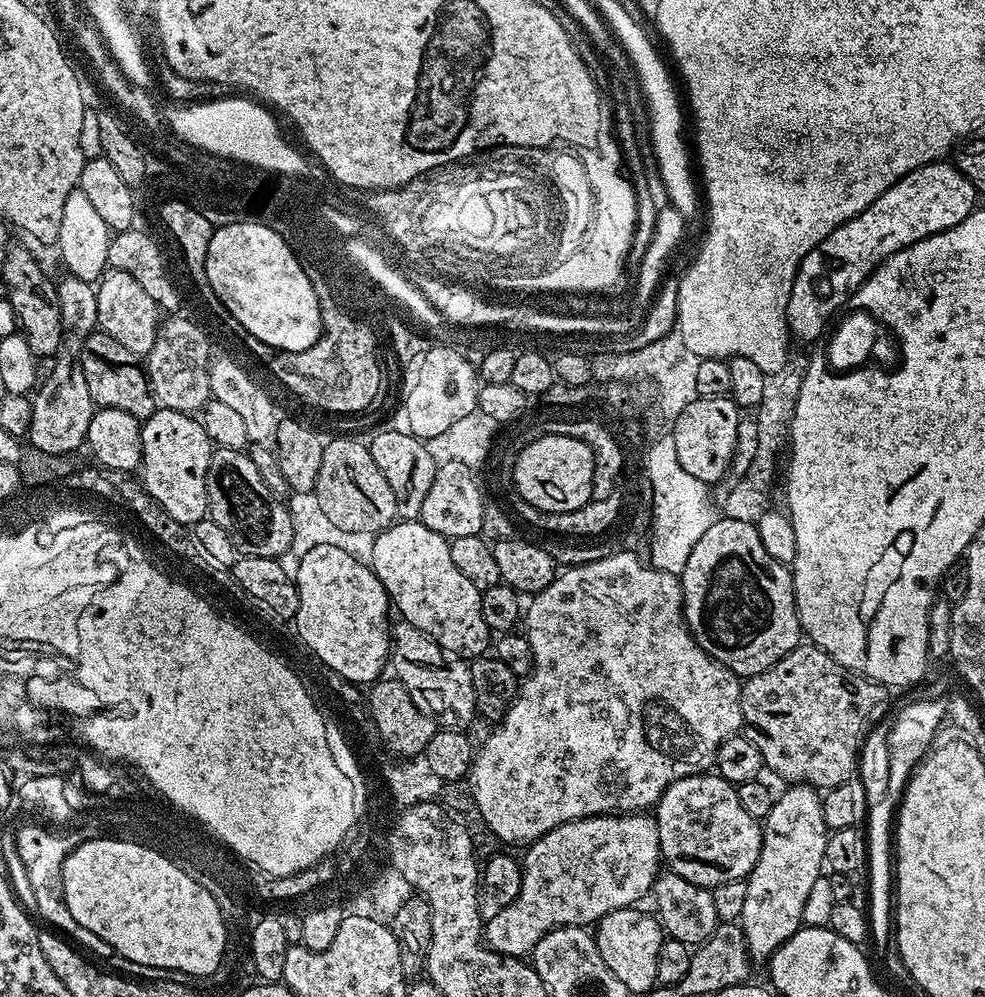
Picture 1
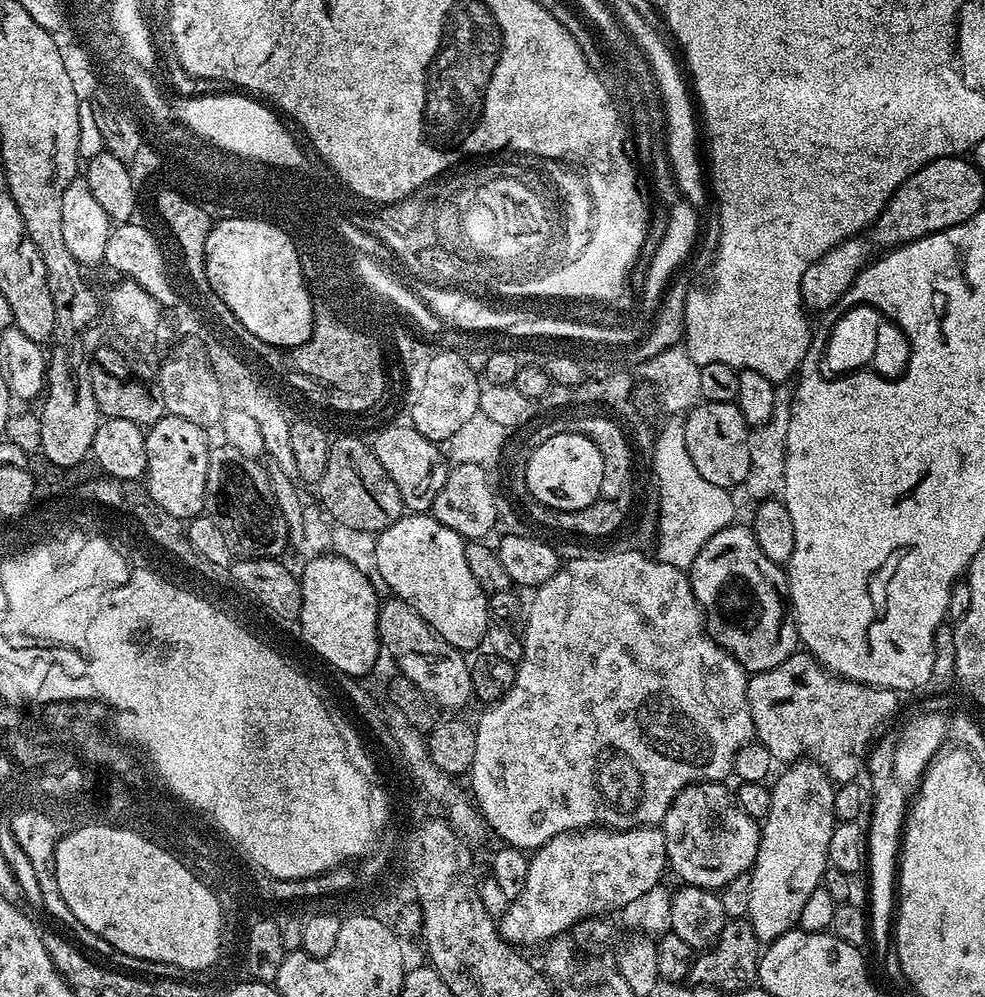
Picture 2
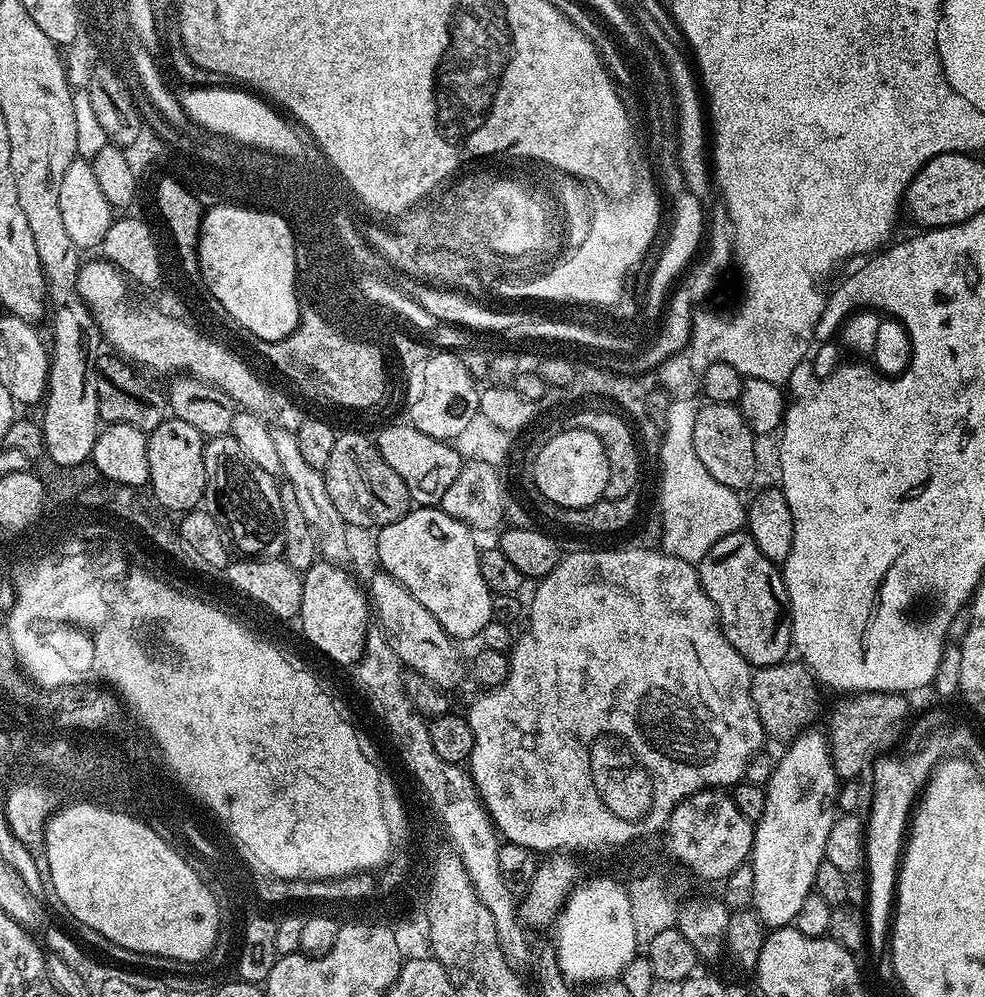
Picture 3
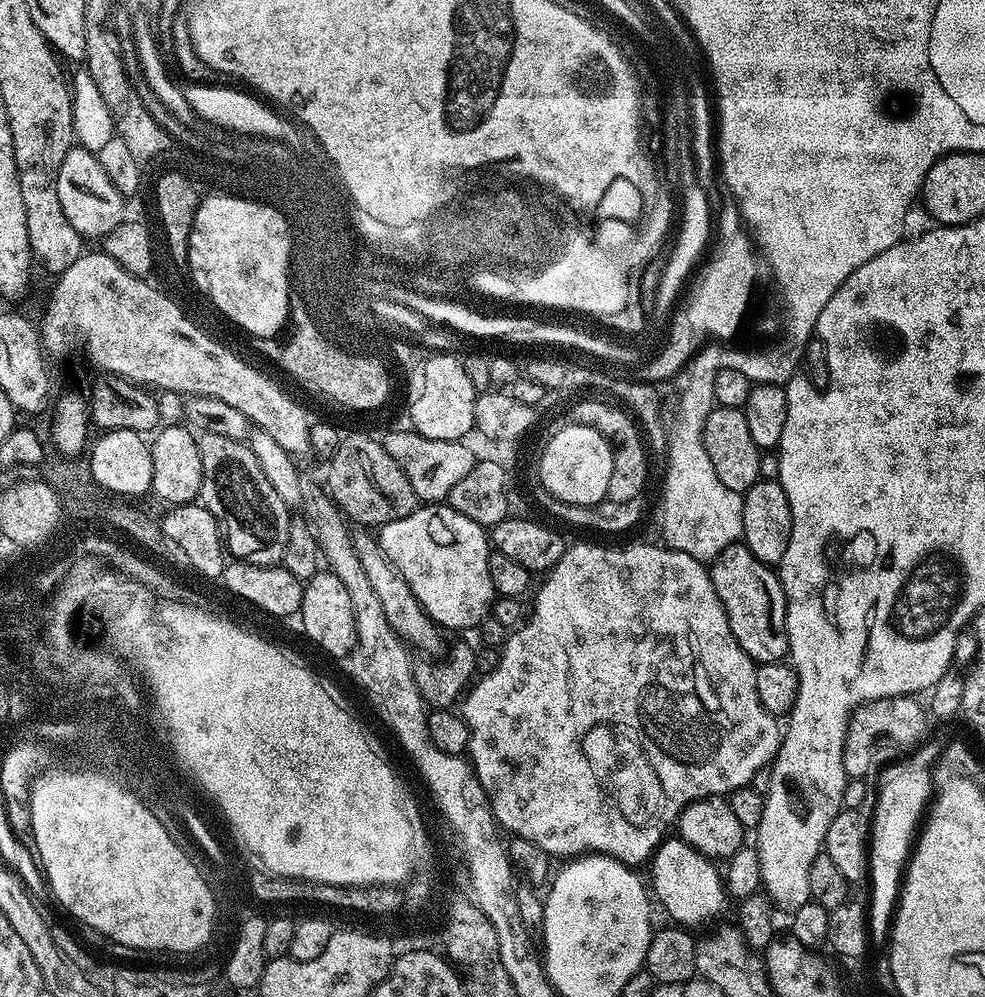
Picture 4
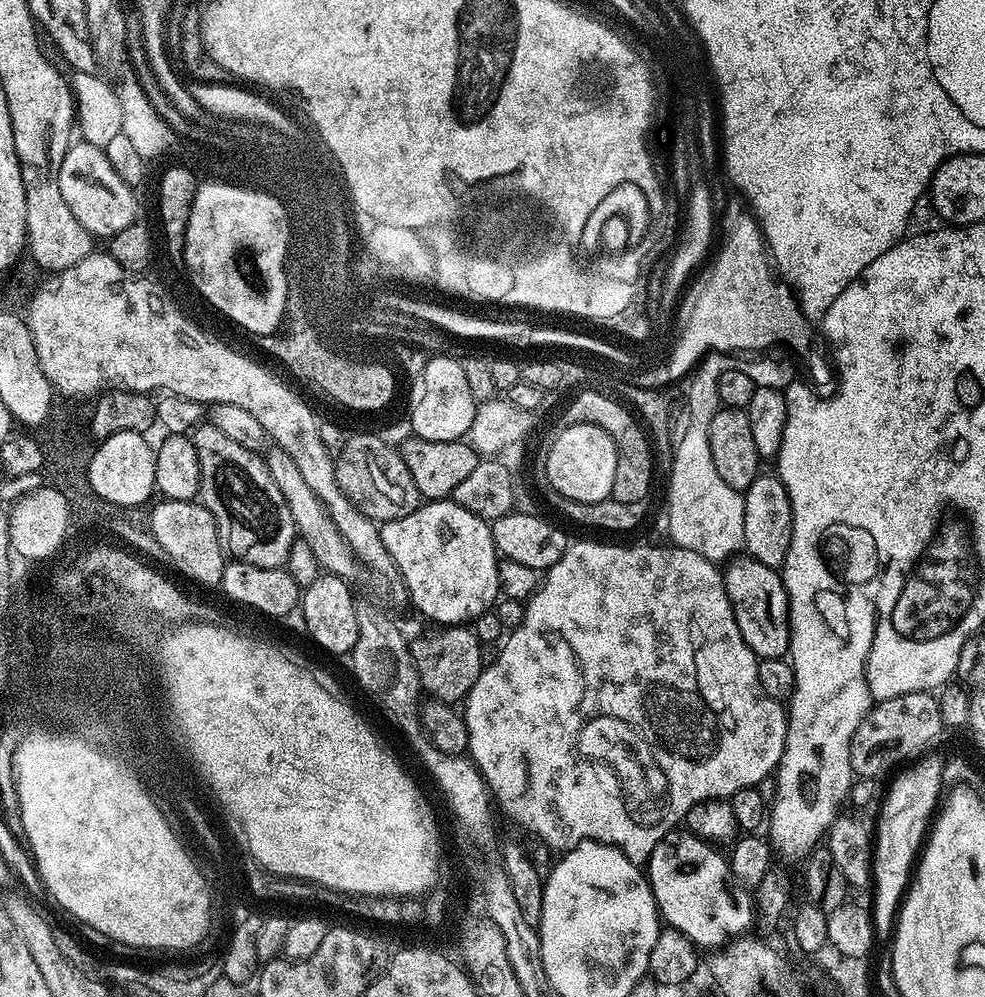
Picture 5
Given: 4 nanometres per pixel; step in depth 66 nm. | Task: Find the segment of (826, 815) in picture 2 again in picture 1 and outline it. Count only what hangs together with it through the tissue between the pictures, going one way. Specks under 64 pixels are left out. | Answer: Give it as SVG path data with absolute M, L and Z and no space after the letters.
M793 784L785 787L785 792L782 791L777 795L774 806L770 810L768 817L762 821L762 831L764 834L764 841L762 842L762 850L758 854L758 862L754 866L754 870L746 878L748 885L746 886L746 903L742 905L742 914L738 921L738 925L745 934L745 942L748 947L748 953L753 961L761 962L767 961L772 955L783 946L786 941L790 939L795 932L804 924L802 918L802 906L806 906L806 897L810 894L810 889L814 887L814 882L822 874L822 869L825 867L824 851L826 850L826 842L828 841L829 829L826 822L823 821L823 802L821 800L821 793L813 788L810 784Z

